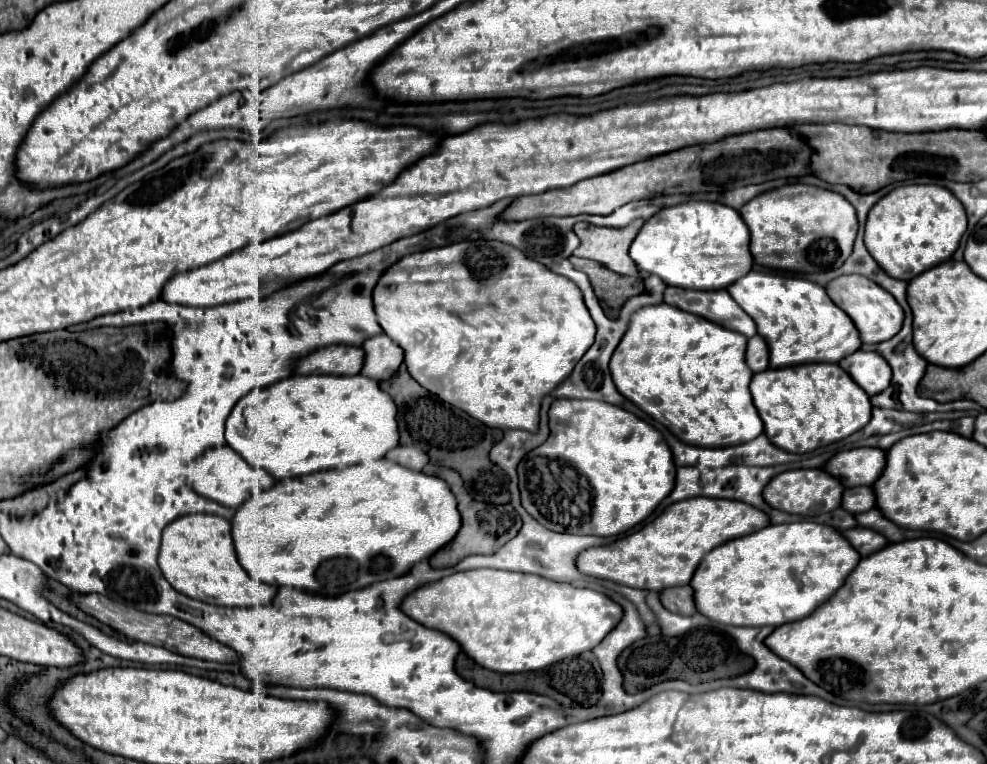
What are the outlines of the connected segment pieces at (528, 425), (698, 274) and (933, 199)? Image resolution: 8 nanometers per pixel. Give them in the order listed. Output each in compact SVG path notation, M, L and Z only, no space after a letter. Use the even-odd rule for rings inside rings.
M464 241L464 243L440 247L440 249L406 255L404 259L394 263L390 269L386 269L384 275L380 277L380 281L376 283L374 311L376 311L378 325L382 327L382 331L404 349L404 363L408 367L410 375L420 385L424 385L430 393L438 395L442 401L450 403L452 407L466 411L470 417L478 419L486 427L502 429L502 431L508 431L508 429L522 429L522 431L530 431L530 433L538 431L538 411L540 411L540 403L542 403L544 395L554 391L566 379L566 375L572 373L574 365L582 359L586 349L592 345L594 333L596 333L594 321L582 301L582 293L578 291L578 287L574 287L574 283L570 279L554 275L540 263L526 259L518 249L498 243L498 241ZM468 357L472 357L470 363L466 363Z
M686 201L648 219L630 247L630 257L638 269L658 275L666 285L716 291L752 271L748 243L748 227L736 209L710 201Z
M904 185L884 195L868 213L864 243L876 263L894 279L910 281L922 271L948 261L966 231L966 211L940 185Z

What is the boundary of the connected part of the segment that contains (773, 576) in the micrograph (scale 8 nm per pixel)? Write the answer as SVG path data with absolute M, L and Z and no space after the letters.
M798 521L788 525L768 525L762 531L750 533L728 541L706 555L690 585L694 587L698 613L722 623L724 627L780 627L784 623L800 621L812 615L822 603L826 603L846 581L860 561L860 553L850 547L850 541L834 527Z

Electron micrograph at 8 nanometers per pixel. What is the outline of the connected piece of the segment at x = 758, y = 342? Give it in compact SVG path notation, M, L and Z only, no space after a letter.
M754 335L748 339L748 347L746 347L746 363L748 367L758 373L770 367L770 355L768 355L768 347L766 341L760 335Z

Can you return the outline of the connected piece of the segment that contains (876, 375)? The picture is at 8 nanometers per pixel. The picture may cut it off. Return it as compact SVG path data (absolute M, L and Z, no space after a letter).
M856 351L840 361L840 367L872 397L890 385L890 365L874 351Z

